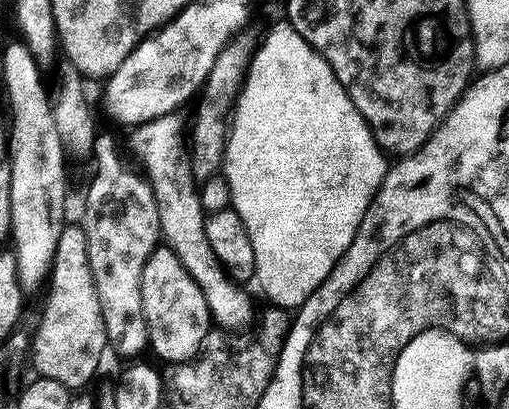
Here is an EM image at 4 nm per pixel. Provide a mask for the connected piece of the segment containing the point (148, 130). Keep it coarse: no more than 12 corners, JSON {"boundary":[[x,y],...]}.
{"boundary":[[179,111],[131,129],[163,243],[213,321],[252,320],[247,287],[206,242],[206,212]]}

